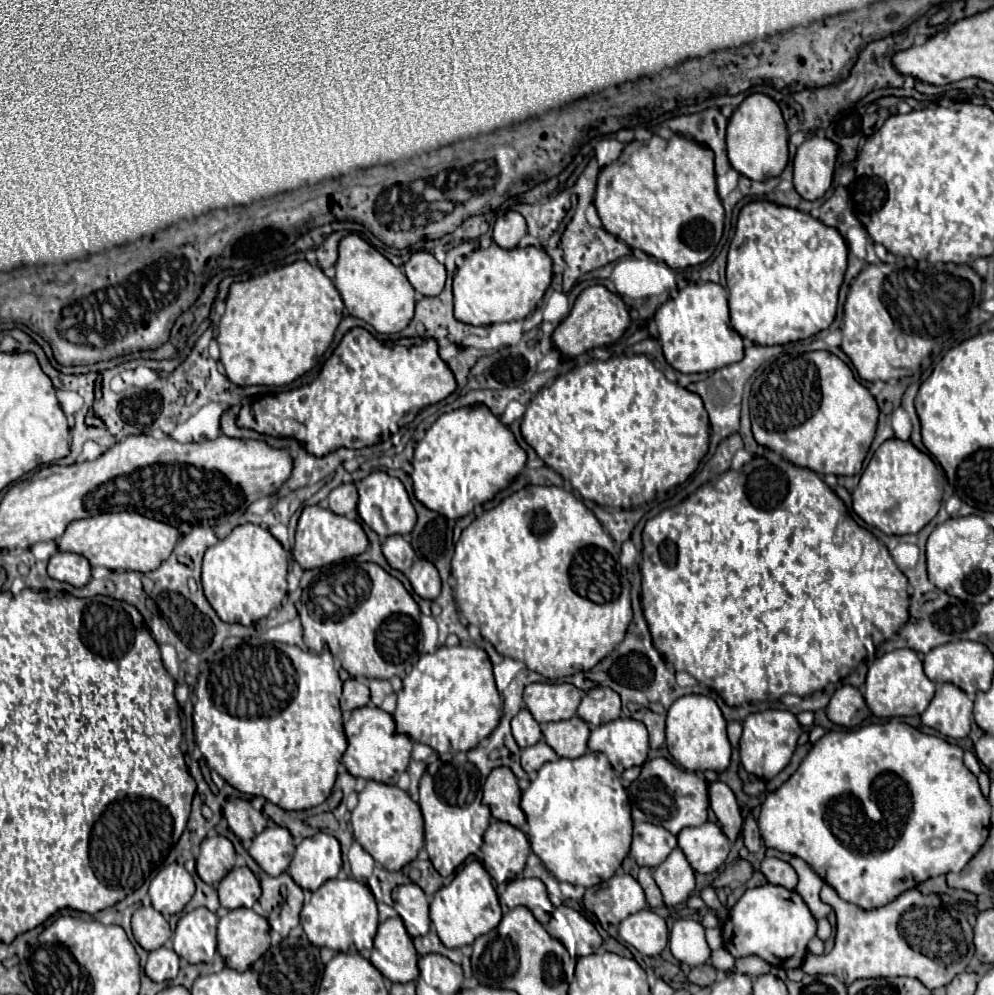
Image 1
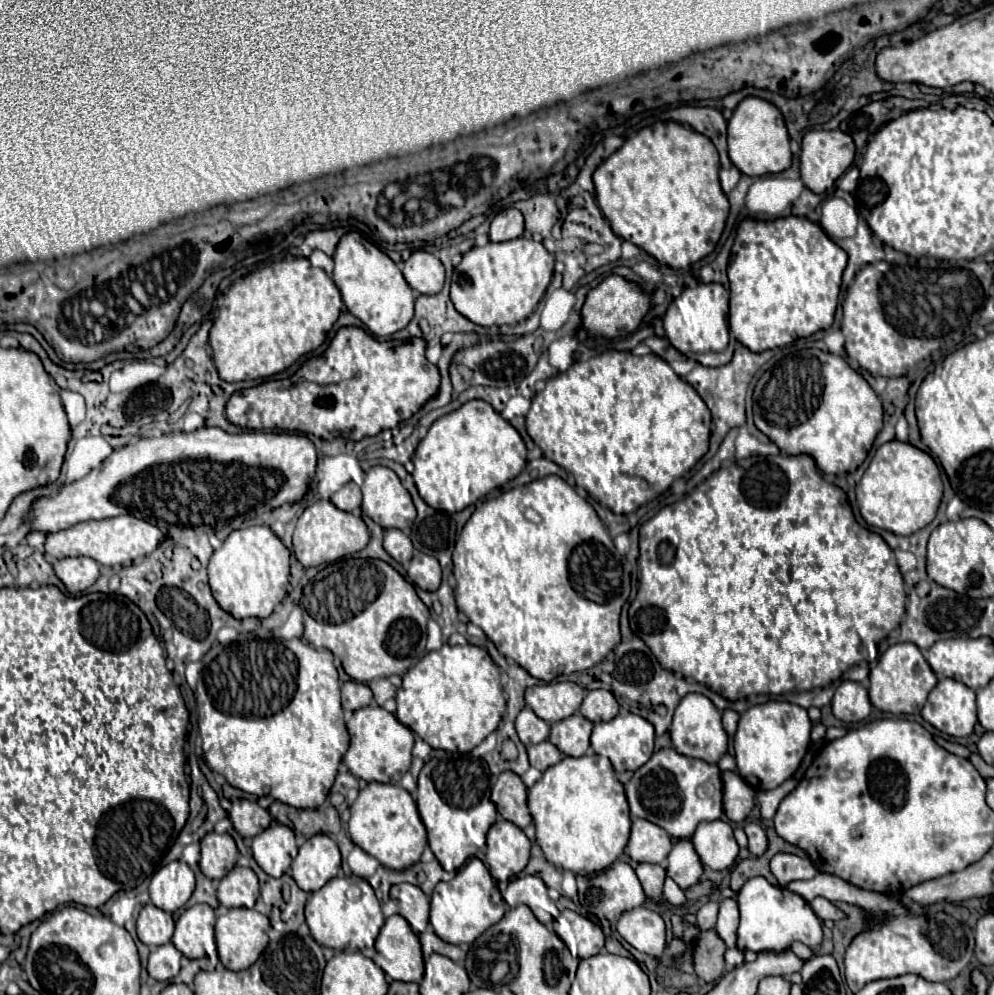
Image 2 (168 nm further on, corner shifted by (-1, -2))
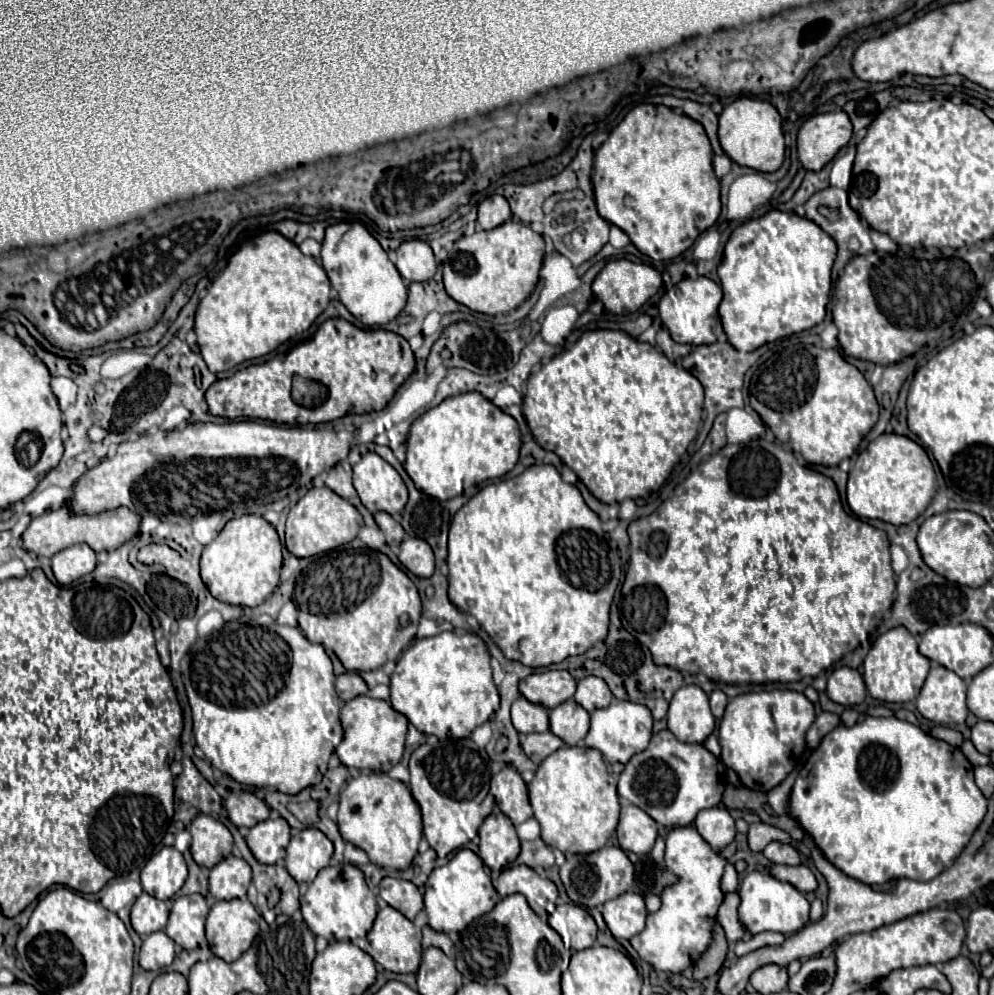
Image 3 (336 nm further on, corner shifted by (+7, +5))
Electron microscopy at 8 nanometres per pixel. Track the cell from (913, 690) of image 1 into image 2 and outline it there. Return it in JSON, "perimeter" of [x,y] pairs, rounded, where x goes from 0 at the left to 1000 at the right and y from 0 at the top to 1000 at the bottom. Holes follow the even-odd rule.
{"perimeter":[[[902,646],[896,648],[882,664],[882,668],[874,676],[876,688],[874,688],[874,703],[876,707],[896,719],[923,719],[937,692],[943,688],[941,676],[935,672],[935,666],[931,664],[929,656],[919,646]]]}

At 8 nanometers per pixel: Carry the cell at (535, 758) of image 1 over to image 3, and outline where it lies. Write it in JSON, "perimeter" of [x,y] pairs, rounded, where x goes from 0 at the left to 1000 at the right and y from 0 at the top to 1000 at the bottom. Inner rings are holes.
{"perimeter":[[[544,736],[544,738],[530,738],[530,740],[526,740],[524,742],[524,750],[526,750],[526,756],[538,768],[542,768],[552,758],[556,758],[558,754],[568,750],[568,746],[564,746],[564,742],[560,742],[556,736]]]}

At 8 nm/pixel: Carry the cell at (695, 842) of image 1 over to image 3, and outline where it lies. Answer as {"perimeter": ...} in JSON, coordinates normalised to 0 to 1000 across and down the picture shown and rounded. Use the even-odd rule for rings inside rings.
{"perimeter":[[[729,810],[705,814],[705,818],[699,822],[699,832],[719,854],[727,854],[741,838],[739,824]]]}

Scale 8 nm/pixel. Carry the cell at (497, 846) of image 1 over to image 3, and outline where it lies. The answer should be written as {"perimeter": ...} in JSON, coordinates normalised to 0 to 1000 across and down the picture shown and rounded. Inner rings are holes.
{"perimeter":[[[500,812],[482,832],[482,860],[492,874],[504,874],[522,860],[518,830]]]}

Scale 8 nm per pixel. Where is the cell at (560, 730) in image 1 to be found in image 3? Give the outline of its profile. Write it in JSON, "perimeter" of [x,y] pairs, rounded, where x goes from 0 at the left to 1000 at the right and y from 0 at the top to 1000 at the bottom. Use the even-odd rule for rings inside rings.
{"perimeter":[[[576,702],[554,712],[552,726],[554,736],[572,750],[578,750],[582,744],[587,744],[593,734],[593,718]]]}

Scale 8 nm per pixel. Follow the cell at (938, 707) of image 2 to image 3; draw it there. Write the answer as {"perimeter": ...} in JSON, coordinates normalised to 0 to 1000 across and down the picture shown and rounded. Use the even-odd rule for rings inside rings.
{"perimeter":[[[939,667],[921,710],[941,728],[971,728],[975,718],[971,697],[973,687],[963,677]]]}

